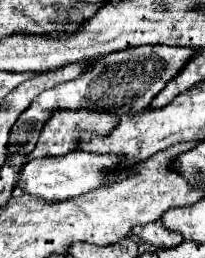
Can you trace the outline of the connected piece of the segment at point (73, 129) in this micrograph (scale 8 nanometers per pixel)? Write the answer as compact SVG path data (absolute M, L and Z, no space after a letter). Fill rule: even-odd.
M56 109L46 121L46 125L42 127L42 133L34 151L24 157L24 163L30 159L48 157L48 155L66 155L74 151L82 131L94 131L98 135L106 135L116 127L118 119L120 119L118 111Z

